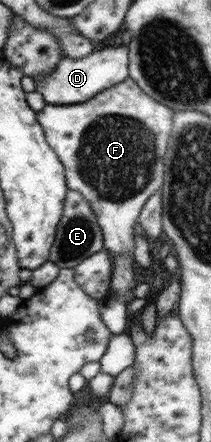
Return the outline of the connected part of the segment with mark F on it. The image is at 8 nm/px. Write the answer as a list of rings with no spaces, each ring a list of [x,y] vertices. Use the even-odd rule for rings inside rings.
[[[130,77],[85,102],[67,105],[47,104],[41,112],[36,113],[36,118],[43,127],[46,142],[63,163],[68,189],[81,193],[93,208],[101,227],[104,248],[110,254],[129,254],[137,272],[143,267],[135,261],[133,255],[133,231],[147,200],[163,186],[163,156],[167,152],[169,132],[173,130],[173,114],[175,112],[171,108],[149,98]]]

